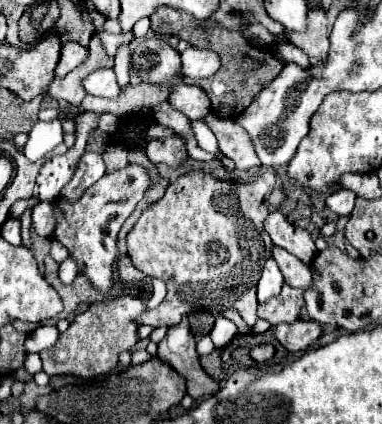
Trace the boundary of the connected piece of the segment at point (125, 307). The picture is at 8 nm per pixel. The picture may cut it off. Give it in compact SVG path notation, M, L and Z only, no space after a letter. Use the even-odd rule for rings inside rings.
M119 257L119 279L123 279L123 283L135 281L135 283L153 285L151 297L143 300L123 291L121 295L111 297L105 303L93 303L85 313L75 317L75 321L69 325L69 329L65 333L61 333L61 339L53 349L39 353L41 361L43 361L43 371L47 375L77 375L81 379L107 377L117 369L119 353L131 351L137 345L137 341L139 341L137 331L141 327L137 317L141 317L141 313L146 308L157 308L165 298L167 288L163 280L139 273L135 269L135 265L131 265L129 257Z

